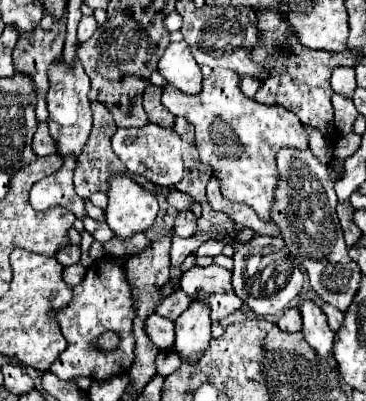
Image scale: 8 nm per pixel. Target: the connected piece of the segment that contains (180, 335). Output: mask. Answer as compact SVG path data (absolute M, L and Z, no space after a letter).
M191 302L189 310L185 310L175 320L175 352L181 362L197 364L201 354L207 350L211 340L211 320L209 306L203 302Z

